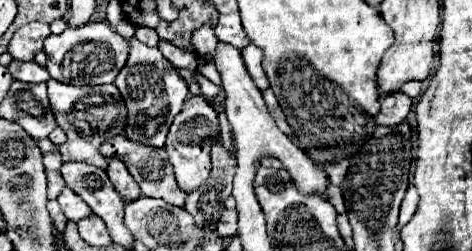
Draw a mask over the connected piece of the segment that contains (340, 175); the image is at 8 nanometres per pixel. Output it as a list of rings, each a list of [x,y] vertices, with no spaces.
[[[345,158],[343,162],[333,162],[333,164],[325,164],[325,174],[329,176],[331,184],[341,187],[343,180],[347,175],[349,168],[349,158]]]

